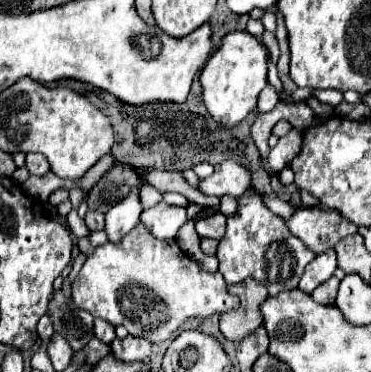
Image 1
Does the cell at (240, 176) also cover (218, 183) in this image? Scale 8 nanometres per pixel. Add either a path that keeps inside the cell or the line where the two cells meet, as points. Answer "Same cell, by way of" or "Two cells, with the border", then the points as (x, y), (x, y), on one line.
Same cell, by way of (230, 177)

